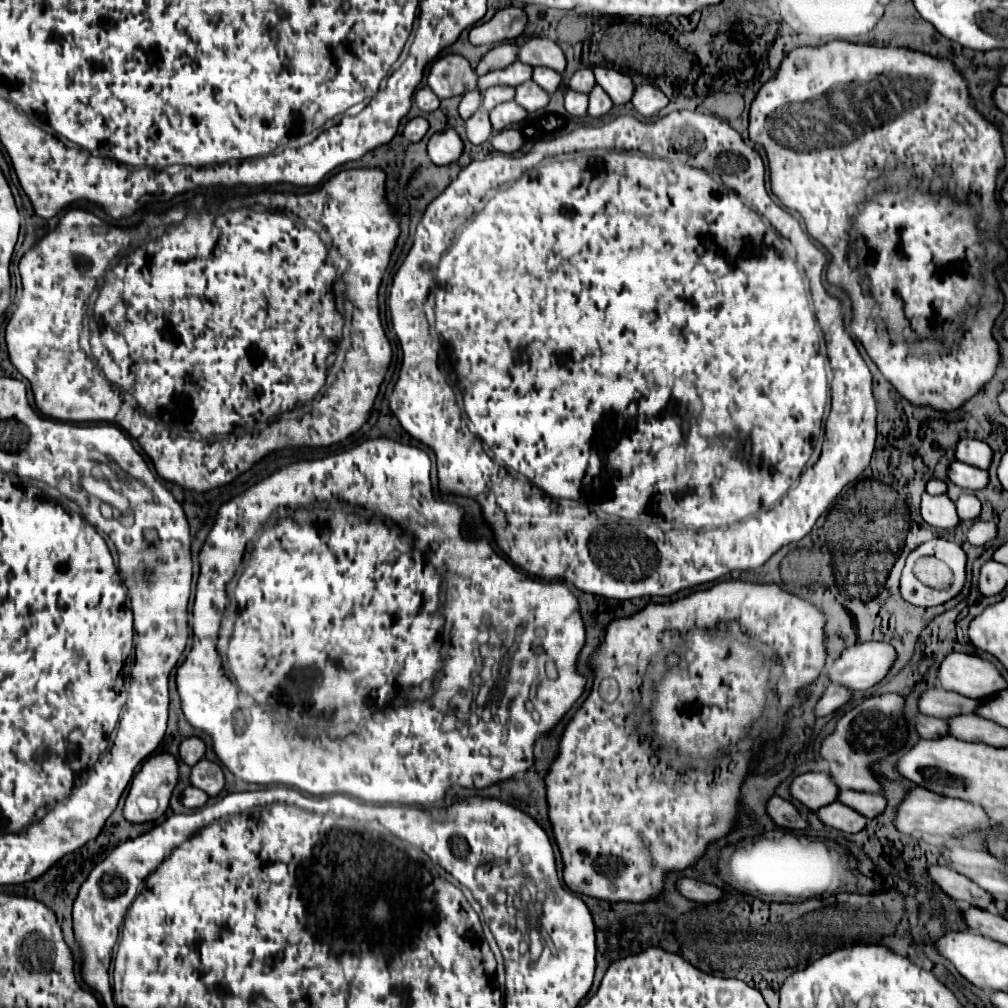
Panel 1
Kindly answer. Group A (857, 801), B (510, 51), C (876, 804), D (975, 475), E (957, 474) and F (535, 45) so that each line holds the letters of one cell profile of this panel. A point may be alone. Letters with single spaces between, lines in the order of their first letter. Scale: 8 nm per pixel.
A C
B
D E
F

